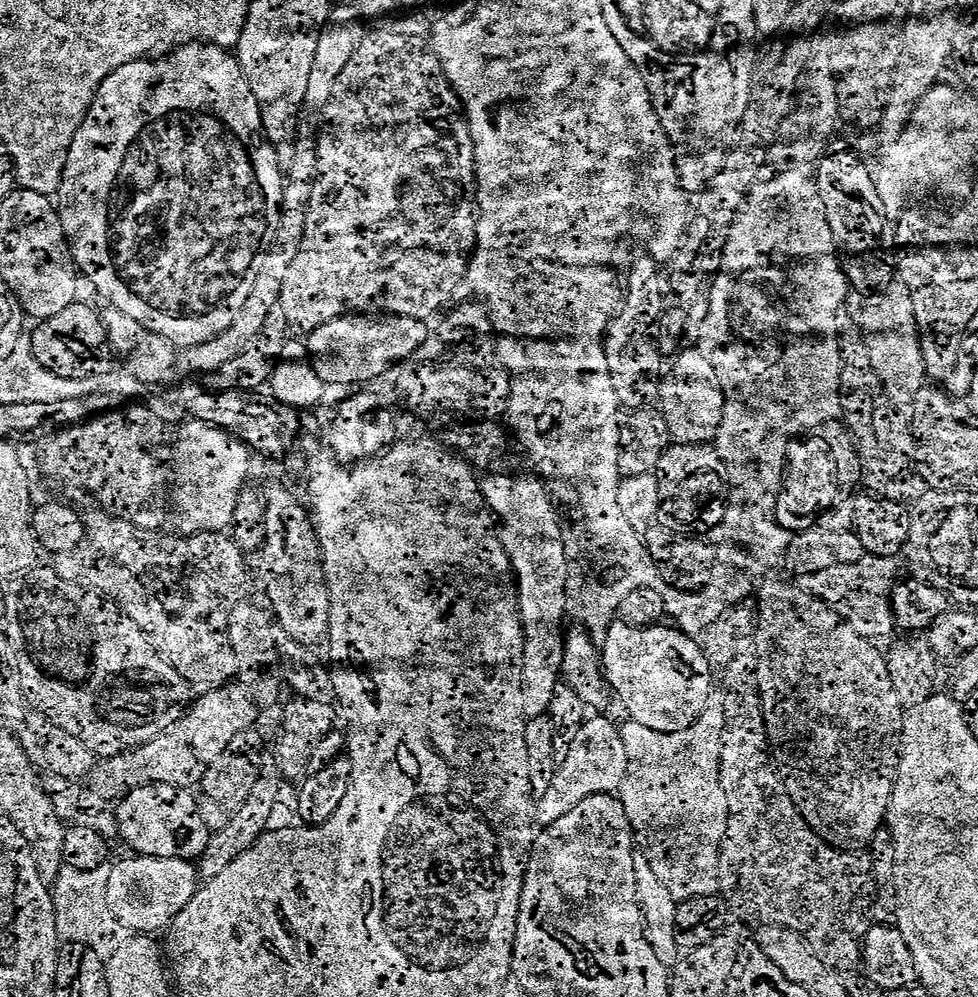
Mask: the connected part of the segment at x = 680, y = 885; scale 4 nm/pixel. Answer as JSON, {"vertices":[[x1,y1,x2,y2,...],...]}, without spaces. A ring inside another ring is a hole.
{"vertices":[[723,711,704,712,681,732,650,730,630,719,625,719,623,723,628,769,618,799,624,804,626,818,632,827,639,851,646,862,650,862,650,870,654,870,658,882,662,882,678,902,699,896,717,895,720,891,720,843,728,825,726,790,722,790,720,781]]}

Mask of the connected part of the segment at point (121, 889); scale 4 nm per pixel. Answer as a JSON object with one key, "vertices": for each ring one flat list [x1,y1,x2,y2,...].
{"vertices":[[153,856,131,857,133,860,120,860,110,868,110,882,106,890,106,898,110,902,110,910,118,922,129,929,148,934,153,930,156,920,167,925,194,898,198,887,195,879,188,880,189,861,178,858,154,858]]}

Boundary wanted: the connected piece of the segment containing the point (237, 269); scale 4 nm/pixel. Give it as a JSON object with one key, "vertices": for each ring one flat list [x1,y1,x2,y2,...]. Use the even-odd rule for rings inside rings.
{"vertices":[[182,44,159,58,130,62,111,72,102,82,78,134,74,134,74,142,66,158,58,193,62,230,83,279,85,276,108,299,111,307,142,322,146,330,162,334,162,338,176,345,177,349,197,348,231,326,234,318,238,318,238,310,246,306,250,290,254,290,254,282,258,279,256,272,262,270,262,262,268,256,263,248,272,244,268,228,276,228,280,224,280,203,284,200,284,176,280,172,283,172,282,165,276,157,276,149,264,133,258,98,254,98,250,82,246,82,240,61,229,49,219,48,216,44]]}

